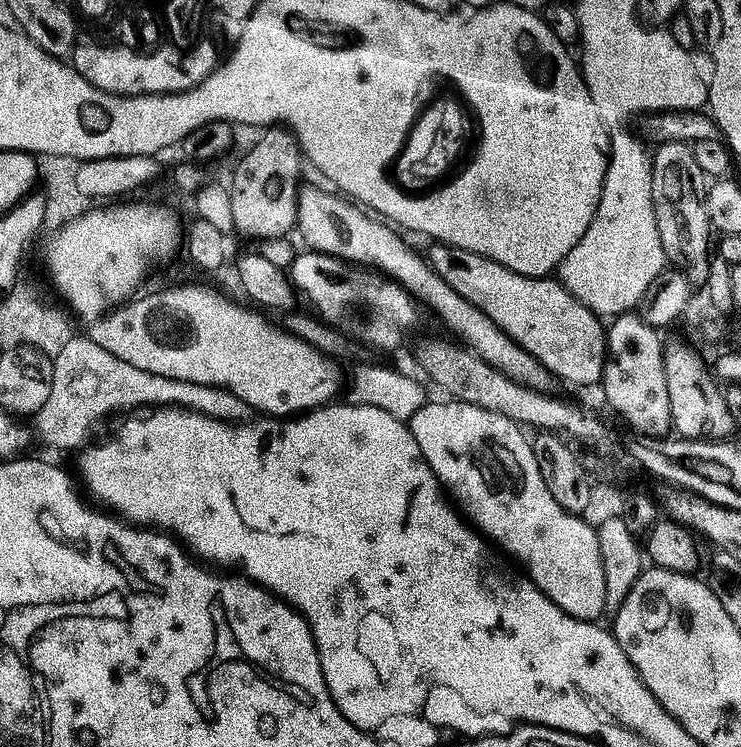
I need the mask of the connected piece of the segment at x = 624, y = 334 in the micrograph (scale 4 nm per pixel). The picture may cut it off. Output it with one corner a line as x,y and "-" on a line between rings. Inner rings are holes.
625,314
615,317
611,321
612,329
606,332
607,360
604,365
602,377
602,389
604,396
633,424
637,433
659,437
660,432
669,431
672,428
672,411
668,401
668,383
666,382
666,366
664,365
665,341
660,341
661,333
652,328
640,314
-
632,396
660,396
657,400
632,400

